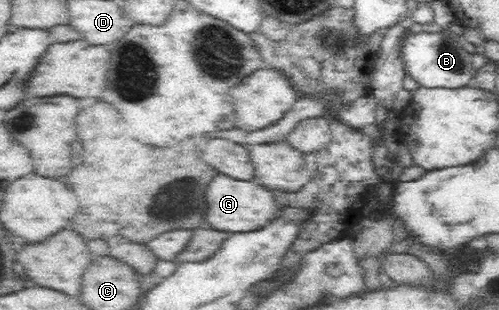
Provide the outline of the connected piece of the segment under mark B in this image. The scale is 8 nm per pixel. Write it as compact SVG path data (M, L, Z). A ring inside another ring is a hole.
M435 26L424 27L421 32L406 32L401 41L400 58L406 74L409 74L424 88L449 88L468 86L476 72L473 69L473 55L463 48L457 35L450 31L439 31Z

